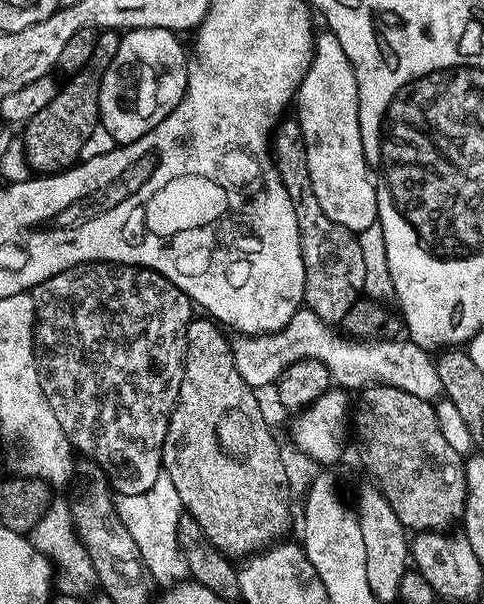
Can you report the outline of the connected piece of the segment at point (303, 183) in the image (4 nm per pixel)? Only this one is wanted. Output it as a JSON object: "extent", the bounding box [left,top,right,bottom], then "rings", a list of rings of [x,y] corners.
{"extent":[272,119,365,326],"rings":[[[286,119],[277,126],[272,137],[272,164],[278,170],[282,188],[288,191],[288,199],[292,199],[292,207],[296,211],[300,247],[306,268],[305,308],[310,309],[327,325],[337,326],[363,296],[365,269],[360,243],[355,234],[340,227],[340,223],[332,223],[332,219],[328,219],[328,215],[322,213],[320,203],[316,200],[316,191],[312,191],[306,148],[302,142],[302,132],[297,120]]]}

